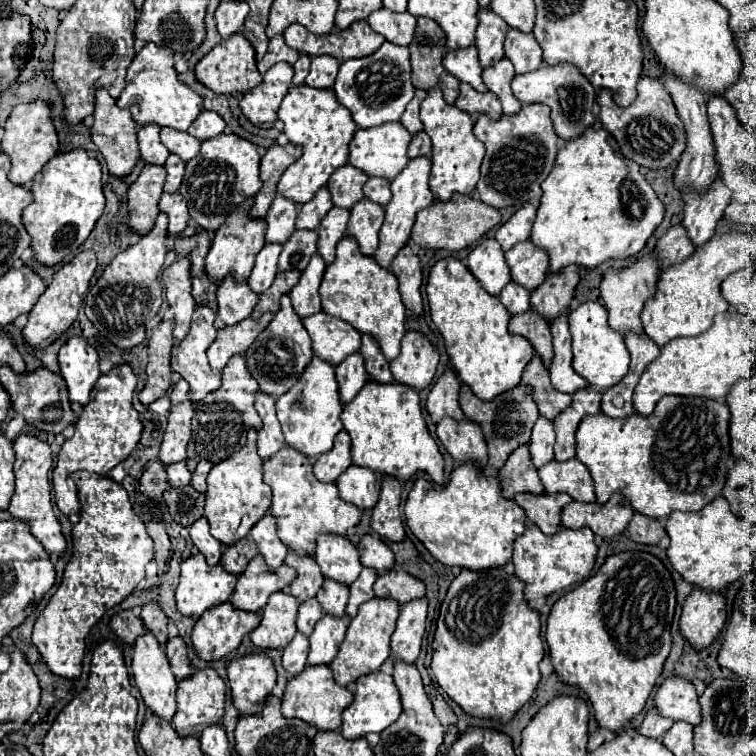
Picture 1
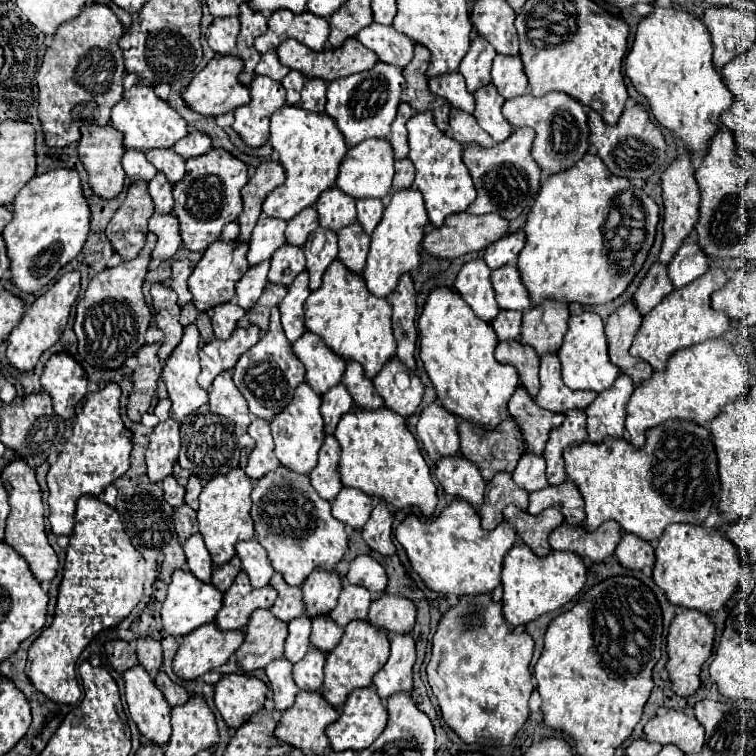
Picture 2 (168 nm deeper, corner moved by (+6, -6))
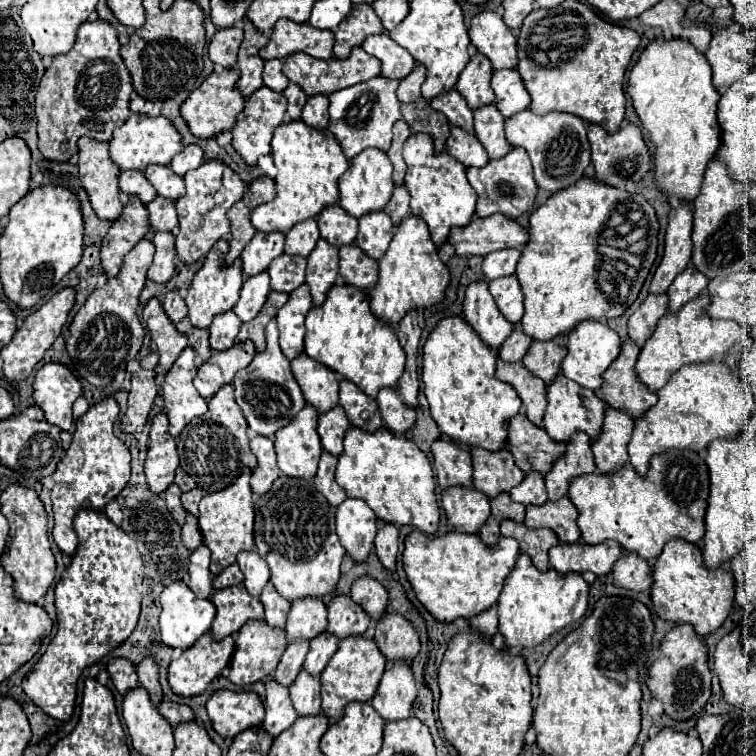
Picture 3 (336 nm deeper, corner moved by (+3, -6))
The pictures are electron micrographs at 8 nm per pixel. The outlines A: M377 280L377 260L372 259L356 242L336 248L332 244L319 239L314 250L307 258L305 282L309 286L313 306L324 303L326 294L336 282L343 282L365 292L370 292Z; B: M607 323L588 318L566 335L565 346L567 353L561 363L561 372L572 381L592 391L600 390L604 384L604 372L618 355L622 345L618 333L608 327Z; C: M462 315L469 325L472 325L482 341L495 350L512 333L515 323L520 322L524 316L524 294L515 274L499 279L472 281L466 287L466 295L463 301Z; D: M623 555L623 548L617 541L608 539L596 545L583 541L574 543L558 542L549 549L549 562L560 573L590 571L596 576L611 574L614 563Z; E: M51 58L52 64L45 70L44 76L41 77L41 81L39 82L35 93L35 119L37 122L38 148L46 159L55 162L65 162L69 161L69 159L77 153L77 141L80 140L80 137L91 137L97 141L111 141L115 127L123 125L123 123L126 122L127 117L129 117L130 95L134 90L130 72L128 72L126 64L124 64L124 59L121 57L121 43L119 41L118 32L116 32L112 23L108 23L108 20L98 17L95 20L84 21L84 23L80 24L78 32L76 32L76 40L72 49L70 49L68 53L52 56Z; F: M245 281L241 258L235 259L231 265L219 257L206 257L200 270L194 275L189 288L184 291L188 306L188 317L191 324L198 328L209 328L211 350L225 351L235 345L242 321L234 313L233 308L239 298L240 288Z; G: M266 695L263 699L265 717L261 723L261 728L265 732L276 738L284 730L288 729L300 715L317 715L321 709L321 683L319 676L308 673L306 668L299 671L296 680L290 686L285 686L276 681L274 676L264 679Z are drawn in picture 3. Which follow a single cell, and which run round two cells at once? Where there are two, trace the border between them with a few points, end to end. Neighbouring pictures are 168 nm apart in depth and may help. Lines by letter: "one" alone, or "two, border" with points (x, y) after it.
A: two, border (339, 248), (338, 277), (340, 280)
B: one
C: two, border (488, 282), (489, 293), (497, 308), (514, 324)
D: one
E: one
F: two, border (232, 310), (218, 313), (211, 320), (209, 327)
G: two, border (289, 686), (288, 691), (291, 704), (299, 715)

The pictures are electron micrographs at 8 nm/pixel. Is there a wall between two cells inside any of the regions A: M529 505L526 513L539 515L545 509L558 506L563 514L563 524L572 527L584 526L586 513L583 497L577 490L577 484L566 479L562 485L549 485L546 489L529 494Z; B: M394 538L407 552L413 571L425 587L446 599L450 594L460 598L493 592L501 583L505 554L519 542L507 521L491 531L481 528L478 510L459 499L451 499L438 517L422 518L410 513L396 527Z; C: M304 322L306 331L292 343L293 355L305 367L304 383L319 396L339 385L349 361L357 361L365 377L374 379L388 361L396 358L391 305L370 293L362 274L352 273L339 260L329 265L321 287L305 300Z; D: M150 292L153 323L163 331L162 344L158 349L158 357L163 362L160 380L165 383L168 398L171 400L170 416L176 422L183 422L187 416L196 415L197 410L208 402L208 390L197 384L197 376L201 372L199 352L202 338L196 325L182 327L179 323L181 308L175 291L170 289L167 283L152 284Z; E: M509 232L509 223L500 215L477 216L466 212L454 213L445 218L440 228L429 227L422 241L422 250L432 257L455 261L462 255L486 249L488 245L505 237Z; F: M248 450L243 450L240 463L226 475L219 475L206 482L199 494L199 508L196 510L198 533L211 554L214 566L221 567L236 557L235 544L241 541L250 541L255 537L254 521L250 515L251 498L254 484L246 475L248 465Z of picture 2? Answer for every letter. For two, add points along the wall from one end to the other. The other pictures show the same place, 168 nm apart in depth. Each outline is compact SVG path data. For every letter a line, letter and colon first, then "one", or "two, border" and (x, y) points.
A: one
B: one
C: two, border (306, 330), (316, 334), (326, 346), (341, 356), (346, 362)
D: two, border (184, 327), (180, 340), (163, 363)
E: one
F: one

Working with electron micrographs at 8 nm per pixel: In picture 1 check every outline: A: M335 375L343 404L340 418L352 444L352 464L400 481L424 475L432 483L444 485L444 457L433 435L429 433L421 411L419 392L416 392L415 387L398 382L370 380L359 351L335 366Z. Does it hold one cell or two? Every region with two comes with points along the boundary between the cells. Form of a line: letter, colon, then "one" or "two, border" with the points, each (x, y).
A: two, border (368, 378), (354, 396), (343, 404)

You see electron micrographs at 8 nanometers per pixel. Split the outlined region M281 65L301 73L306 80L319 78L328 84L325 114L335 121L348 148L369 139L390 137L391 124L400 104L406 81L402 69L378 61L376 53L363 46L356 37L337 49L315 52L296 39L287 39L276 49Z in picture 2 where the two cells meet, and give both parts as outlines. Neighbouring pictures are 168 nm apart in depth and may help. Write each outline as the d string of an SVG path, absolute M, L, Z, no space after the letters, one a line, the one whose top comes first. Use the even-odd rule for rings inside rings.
M356 37L346 39L343 45L337 49L328 47L326 51L320 52L305 47L296 39L287 39L277 47L276 52L281 65L301 73L303 77L306 77L306 80L319 78L326 81L327 84L337 78L348 77L354 73L362 73L368 69L373 69L378 62L376 53L363 46Z
M378 61L373 69L337 78L328 83L325 114L335 121L348 148L369 139L388 140L391 124L395 120L405 88L402 69Z

